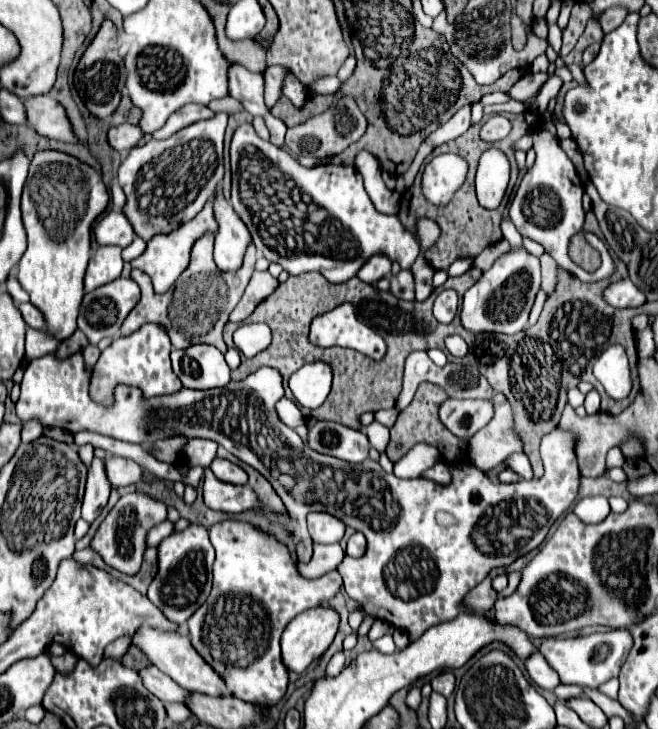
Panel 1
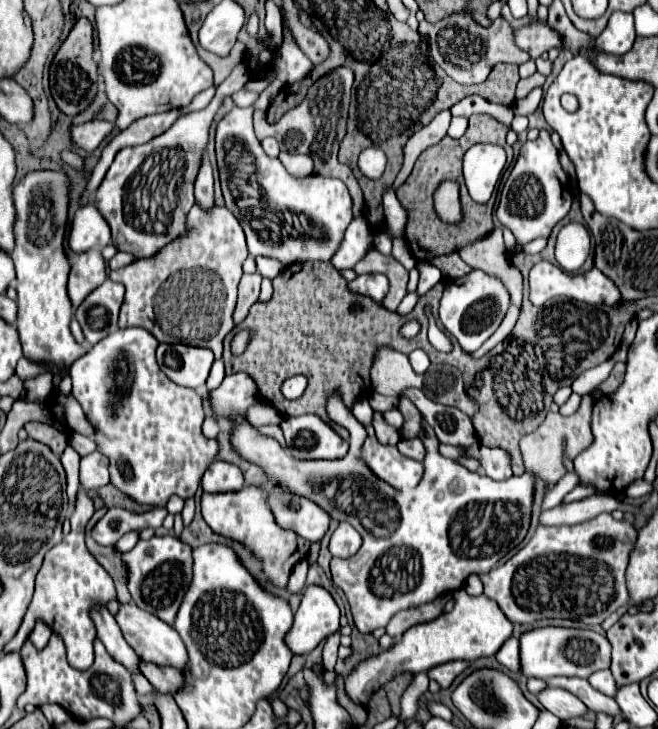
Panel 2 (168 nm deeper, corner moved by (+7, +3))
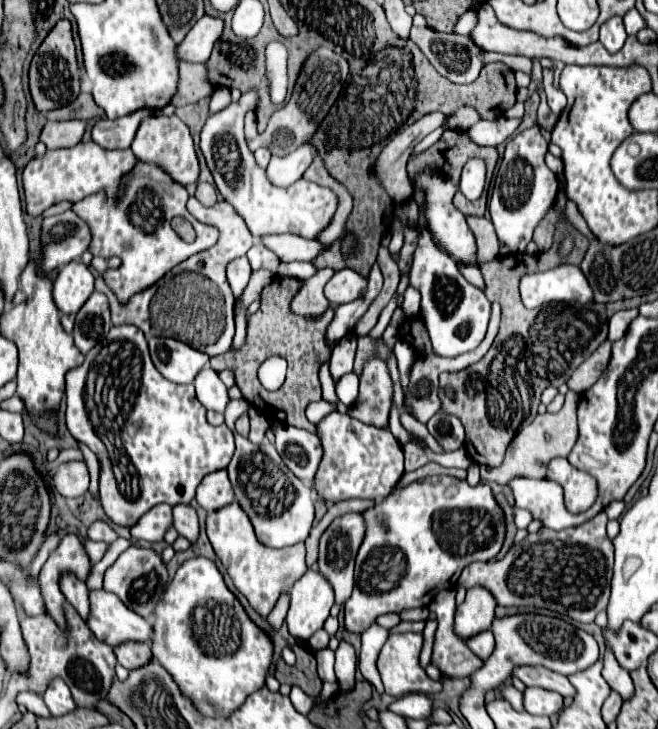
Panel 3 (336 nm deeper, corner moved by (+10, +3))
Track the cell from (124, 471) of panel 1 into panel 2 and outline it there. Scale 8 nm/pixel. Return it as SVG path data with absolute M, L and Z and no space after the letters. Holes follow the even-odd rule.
M93 452L81 458L81 486L85 490L99 490L109 484L109 458L101 452Z

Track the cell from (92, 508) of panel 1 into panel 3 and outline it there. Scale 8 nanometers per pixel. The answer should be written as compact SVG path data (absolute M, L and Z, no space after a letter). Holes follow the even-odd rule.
M76 534L64 536L60 546L54 550L54 554L46 560L46 564L40 570L40 590L42 590L42 598L46 602L46 612L60 626L64 626L62 604L66 602L66 598L58 588L58 576L64 570L78 574L80 580L86 580L86 576L90 572L90 560L88 560L84 546Z

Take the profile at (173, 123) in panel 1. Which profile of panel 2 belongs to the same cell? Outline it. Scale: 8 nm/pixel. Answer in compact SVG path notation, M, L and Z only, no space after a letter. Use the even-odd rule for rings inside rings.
M173 108L173 110L161 112L161 114L143 116L143 118L139 118L137 122L133 122L127 130L119 132L119 134L107 144L107 148L103 150L103 156L101 156L97 168L93 170L93 176L89 178L89 186L87 186L83 204L87 204L87 200L89 200L91 194L95 194L95 190L97 190L97 186L101 184L105 172L109 170L111 160L115 158L117 150L121 150L121 148L125 148L125 146L137 146L137 144L149 142L151 138L163 134L169 126L173 126L173 122L175 122L179 116L181 116L181 110L179 110L179 108Z

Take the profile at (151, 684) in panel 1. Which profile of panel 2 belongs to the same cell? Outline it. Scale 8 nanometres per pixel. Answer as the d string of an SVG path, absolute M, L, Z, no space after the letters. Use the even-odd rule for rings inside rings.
M105 608L93 610L93 622L97 626L97 638L105 644L107 652L113 656L115 662L121 662L131 674L141 674L141 658L137 658L135 650L127 646L117 620Z

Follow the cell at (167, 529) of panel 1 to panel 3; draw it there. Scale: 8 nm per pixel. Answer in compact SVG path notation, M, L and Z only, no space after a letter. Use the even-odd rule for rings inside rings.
M86 540L84 542L84 550L88 552L88 558L90 558L92 564L96 564L104 556L106 548L108 548L106 542L92 542L92 540Z

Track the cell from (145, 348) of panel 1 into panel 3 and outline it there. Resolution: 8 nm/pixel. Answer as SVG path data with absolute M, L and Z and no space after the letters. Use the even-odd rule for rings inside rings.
M112 326L110 334L86 354L82 366L66 374L66 426L100 462L100 502L106 516L118 526L134 526L156 504L188 504L202 478L230 464L234 436L226 424L210 426L206 408L198 402L192 384L174 384L154 368L148 344L136 326Z

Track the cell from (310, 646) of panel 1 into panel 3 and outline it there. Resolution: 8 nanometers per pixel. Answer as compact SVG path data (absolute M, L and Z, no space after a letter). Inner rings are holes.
M316 568L308 572L290 590L290 610L286 624L292 636L308 640L324 626L324 620L334 606L334 590Z

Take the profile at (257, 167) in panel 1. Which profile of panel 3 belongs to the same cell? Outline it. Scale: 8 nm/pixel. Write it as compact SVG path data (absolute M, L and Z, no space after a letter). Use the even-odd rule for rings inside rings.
M250 90L242 94L240 102L230 104L224 110L212 114L200 132L200 150L206 158L208 170L214 176L216 188L220 190L222 198L226 198L244 218L254 238L260 238L264 234L292 232L314 240L316 234L330 224L338 198L332 190L308 182L304 178L296 180L288 188L278 188L268 182L266 170L256 166L254 154L248 150L244 140L244 114L248 110L254 110L254 106L256 92Z

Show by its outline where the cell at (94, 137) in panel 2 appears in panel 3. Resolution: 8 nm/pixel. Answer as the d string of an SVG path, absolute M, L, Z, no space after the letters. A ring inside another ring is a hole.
M66 120L66 122L46 122L46 126L40 132L40 142L46 144L46 148L70 148L76 146L82 140L84 134L84 122L80 120Z

